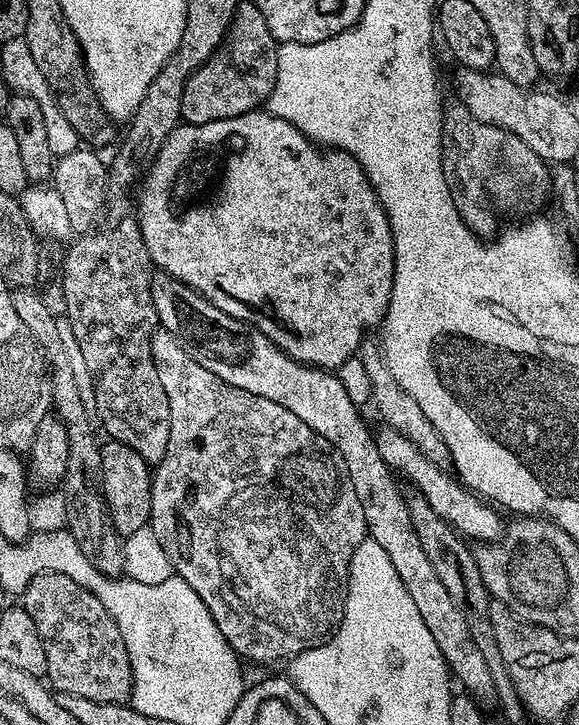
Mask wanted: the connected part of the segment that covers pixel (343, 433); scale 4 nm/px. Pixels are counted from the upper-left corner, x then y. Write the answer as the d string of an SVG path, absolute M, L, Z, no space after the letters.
M153 275L152 301L159 327L171 334L191 354L194 362L218 374L222 382L230 386L238 386L238 390L250 390L250 394L270 398L270 402L278 402L278 406L286 406L290 414L298 414L298 418L302 418L302 422L306 422L310 430L314 430L325 443L336 449L350 478L350 486L354 486L354 494L358 494L367 535L374 542L378 542L378 546L382 546L386 554L390 554L390 562L394 562L394 570L398 570L398 578L402 578L418 614L422 614L422 622L426 622L426 630L434 637L434 642L438 642L438 650L444 655L449 673L455 679L457 676L464 683L463 691L479 705L495 705L497 697L490 666L486 666L478 646L474 646L474 638L470 638L470 626L466 626L466 618L462 618L462 610L454 606L454 598L450 598L450 593L442 587L438 574L434 574L434 566L430 566L430 558L426 558L426 554L422 551L422 542L418 542L418 534L414 534L405 493L402 494L396 489L397 477L393 469L389 468L386 462L382 462L382 454L378 454L373 431L368 430L363 418L360 417L361 409L354 402L350 402L340 379L331 371L291 360L277 344L271 344L262 333L253 330L243 320L230 318L230 314L218 310L205 296L200 296L194 289L188 288L173 276Z

